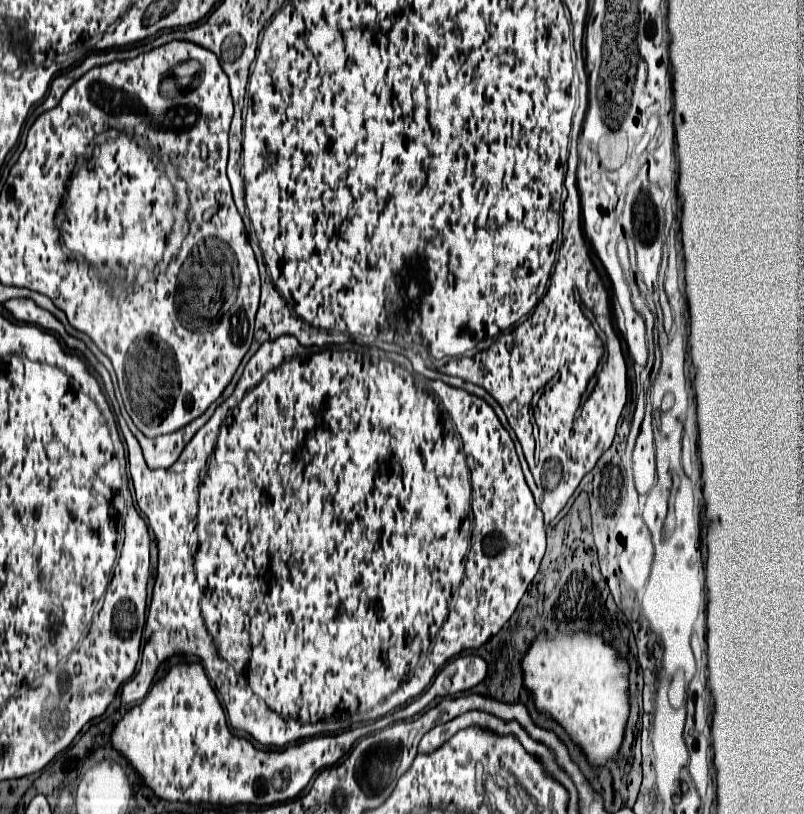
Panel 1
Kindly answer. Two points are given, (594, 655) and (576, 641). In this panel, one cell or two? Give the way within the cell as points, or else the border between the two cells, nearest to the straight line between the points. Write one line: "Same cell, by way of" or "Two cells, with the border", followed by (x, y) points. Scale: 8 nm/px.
Same cell, by way of (585, 649)

